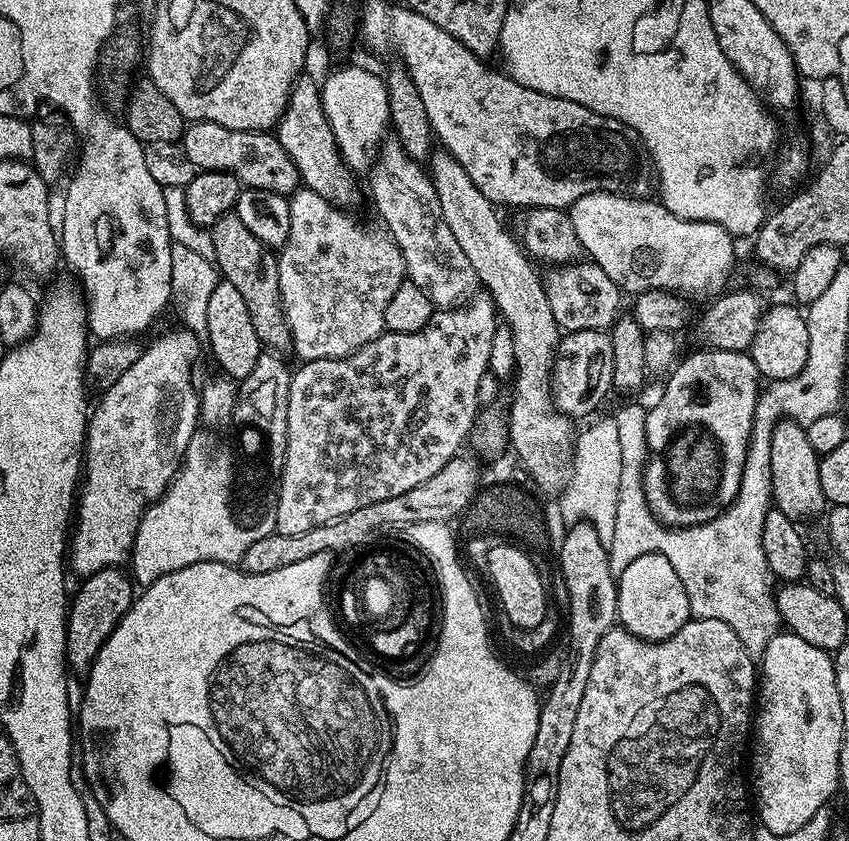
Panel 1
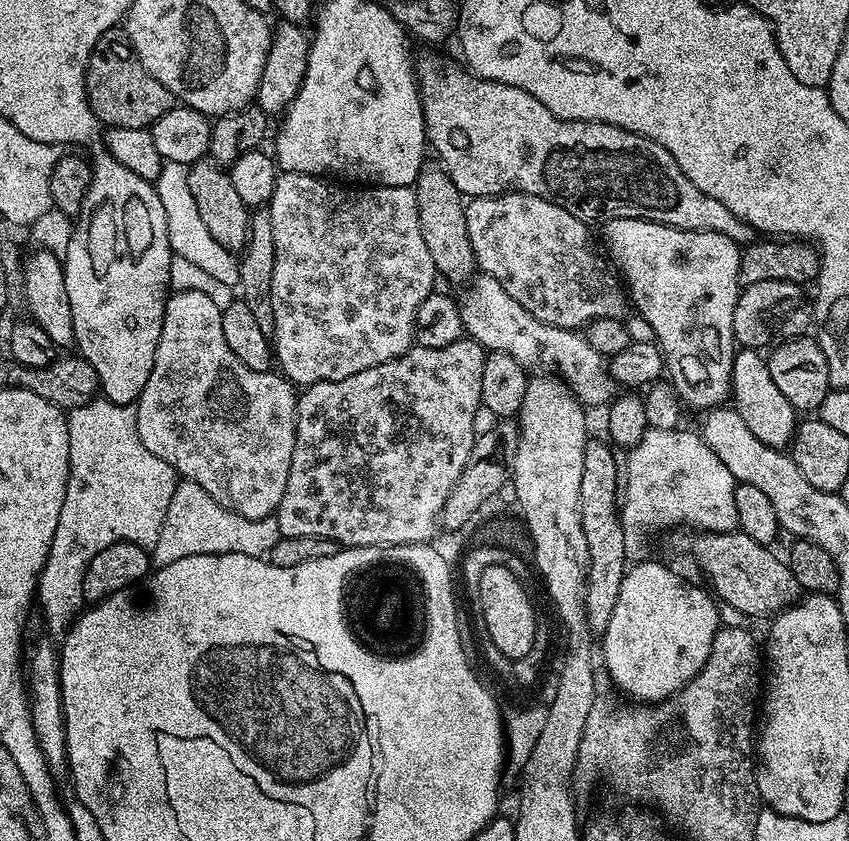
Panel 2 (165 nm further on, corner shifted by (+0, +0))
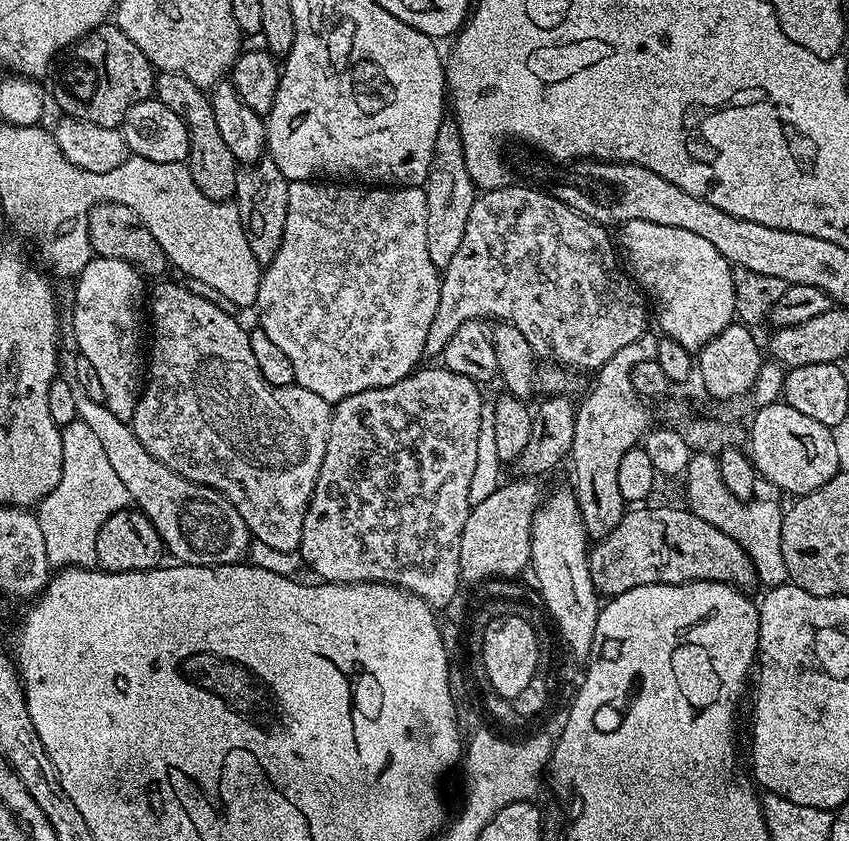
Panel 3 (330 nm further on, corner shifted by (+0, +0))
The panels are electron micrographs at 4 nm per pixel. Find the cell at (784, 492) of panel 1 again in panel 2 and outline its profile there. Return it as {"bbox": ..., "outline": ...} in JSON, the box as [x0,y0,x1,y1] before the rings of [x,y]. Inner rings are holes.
{"bbox":[730,348,798,449],"outline":[[[740,348],[734,358],[732,367],[732,390],[730,393],[731,407],[746,422],[750,434],[758,438],[758,442],[766,442],[771,448],[787,449],[796,435],[798,413],[795,406],[786,402],[782,390],[770,378],[768,361],[755,348]]]}

